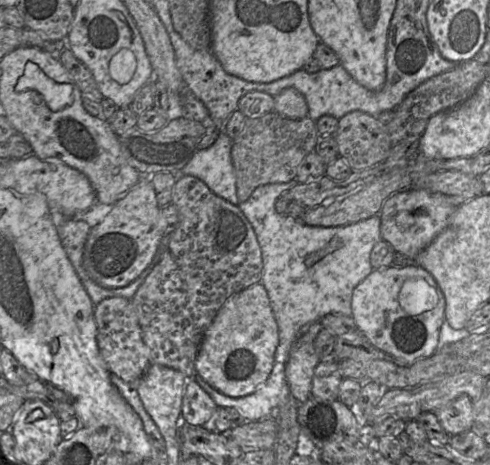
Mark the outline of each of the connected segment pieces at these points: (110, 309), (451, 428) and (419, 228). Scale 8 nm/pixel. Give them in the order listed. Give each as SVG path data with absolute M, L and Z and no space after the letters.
M109 297L94 306L97 344L111 374L128 383L137 383L151 365L151 356L145 344L135 307L131 299Z
M460 395L434 412L450 436L464 433L474 427L473 402L468 395Z
M422 188L396 192L384 202L379 212L382 240L387 241L396 252L415 261L420 252L446 227L456 208L442 197Z

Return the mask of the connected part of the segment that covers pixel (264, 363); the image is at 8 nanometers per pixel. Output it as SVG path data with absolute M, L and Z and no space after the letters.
M261 283L253 284L230 296L206 329L196 361L195 372L209 385L229 397L243 397L255 392L268 379L278 346L278 326L267 291Z

